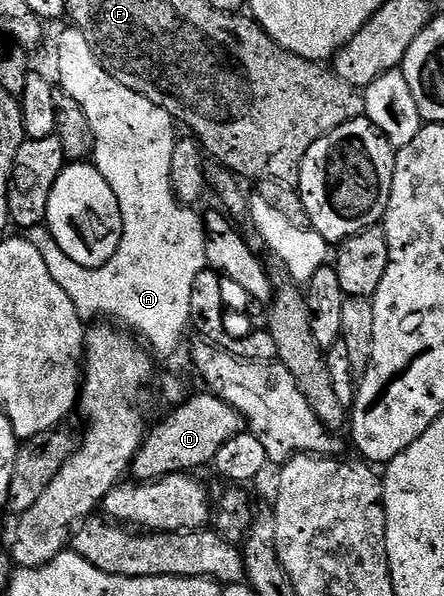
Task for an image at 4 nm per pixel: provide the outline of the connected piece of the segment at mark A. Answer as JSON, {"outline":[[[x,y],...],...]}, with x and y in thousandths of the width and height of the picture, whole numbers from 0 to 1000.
{"outline":[[[151,45],[131,62],[131,136],[137,154],[171,166],[171,173],[189,180],[198,206],[207,206],[212,228],[207,263],[216,272],[216,282],[257,317],[261,334],[275,339],[275,399],[270,414],[261,414],[261,428],[252,428],[243,441],[214,451],[191,451],[180,448],[180,441],[162,441],[162,435],[142,431],[110,383],[88,381],[65,386],[63,403],[72,414],[81,414],[81,421],[90,421],[117,468],[126,468],[135,482],[144,482],[153,502],[162,502],[162,515],[171,515],[185,534],[245,535],[309,560],[358,601],[383,599],[399,589],[401,577],[408,576],[410,564],[428,545],[432,480],[441,475],[441,461],[450,461],[468,450],[464,379],[457,366],[450,357],[446,364],[444,349],[401,339],[383,305],[396,205],[369,180],[342,173],[324,159],[252,133],[252,126],[234,119],[227,101],[207,86],[198,65],[189,65],[182,52],[164,45]]]}

